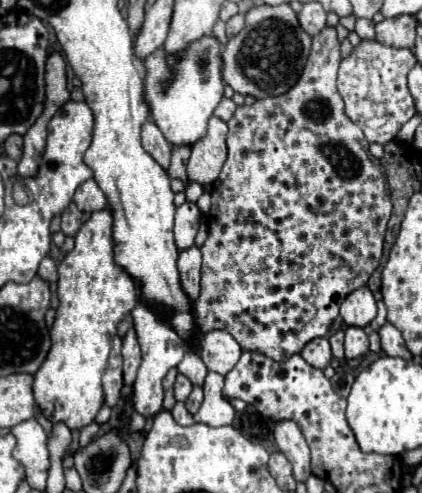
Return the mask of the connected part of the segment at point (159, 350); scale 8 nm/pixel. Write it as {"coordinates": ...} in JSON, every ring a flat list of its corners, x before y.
{"coordinates":[[138,299,136,307,132,309,132,321,134,321,134,331,138,337,138,345,142,349,142,365,138,369,138,377,134,383,134,393,132,393,132,405,134,409,144,415,152,417,162,409,162,379,170,371,170,367,176,367,188,349,186,339,182,339,176,329,170,325,172,309,164,305,148,305,146,301]]}

